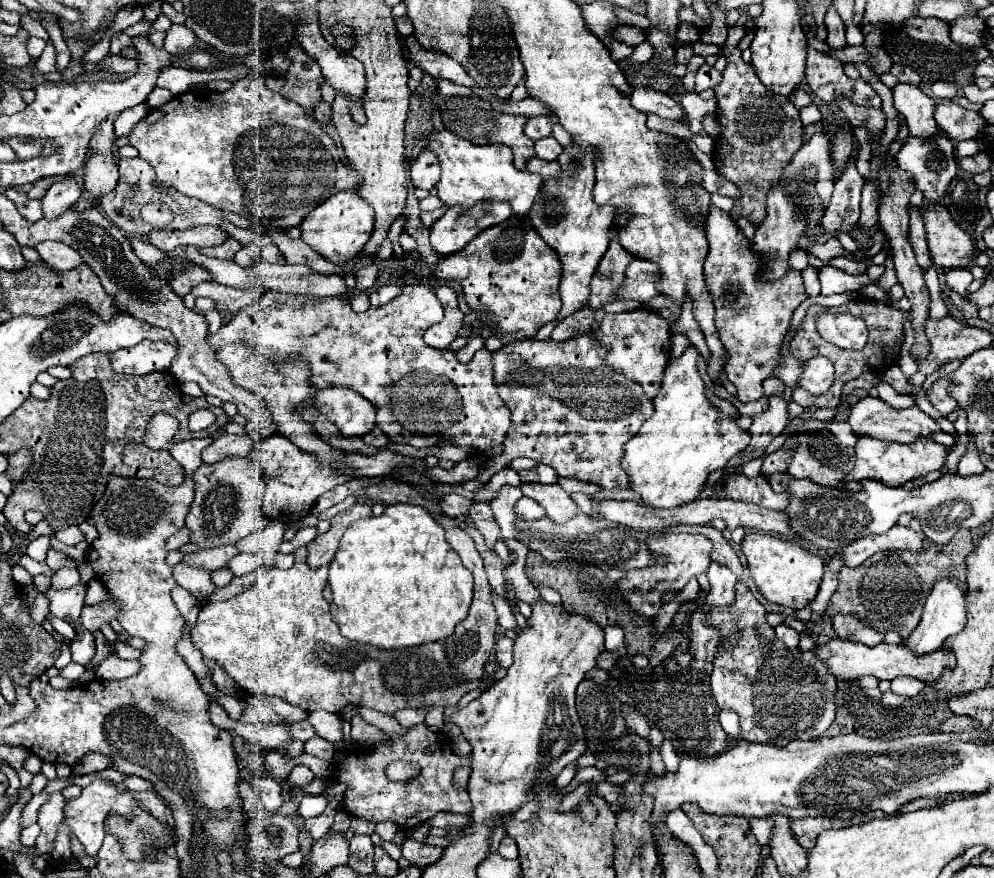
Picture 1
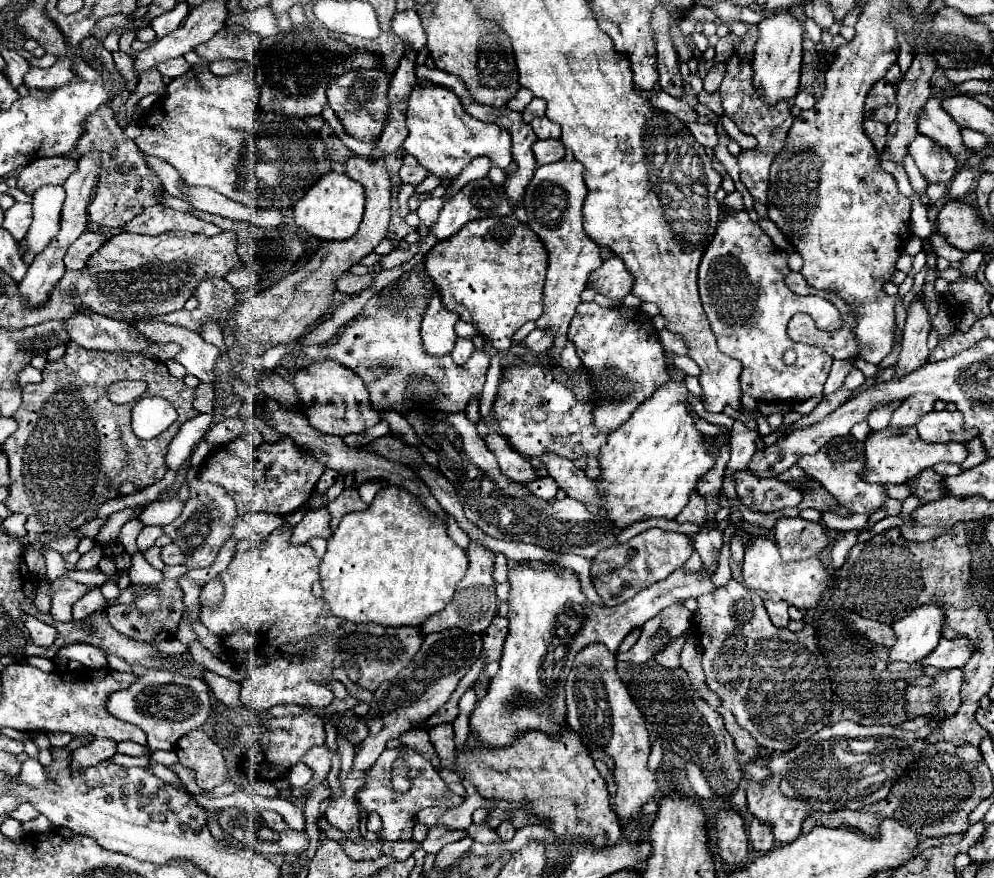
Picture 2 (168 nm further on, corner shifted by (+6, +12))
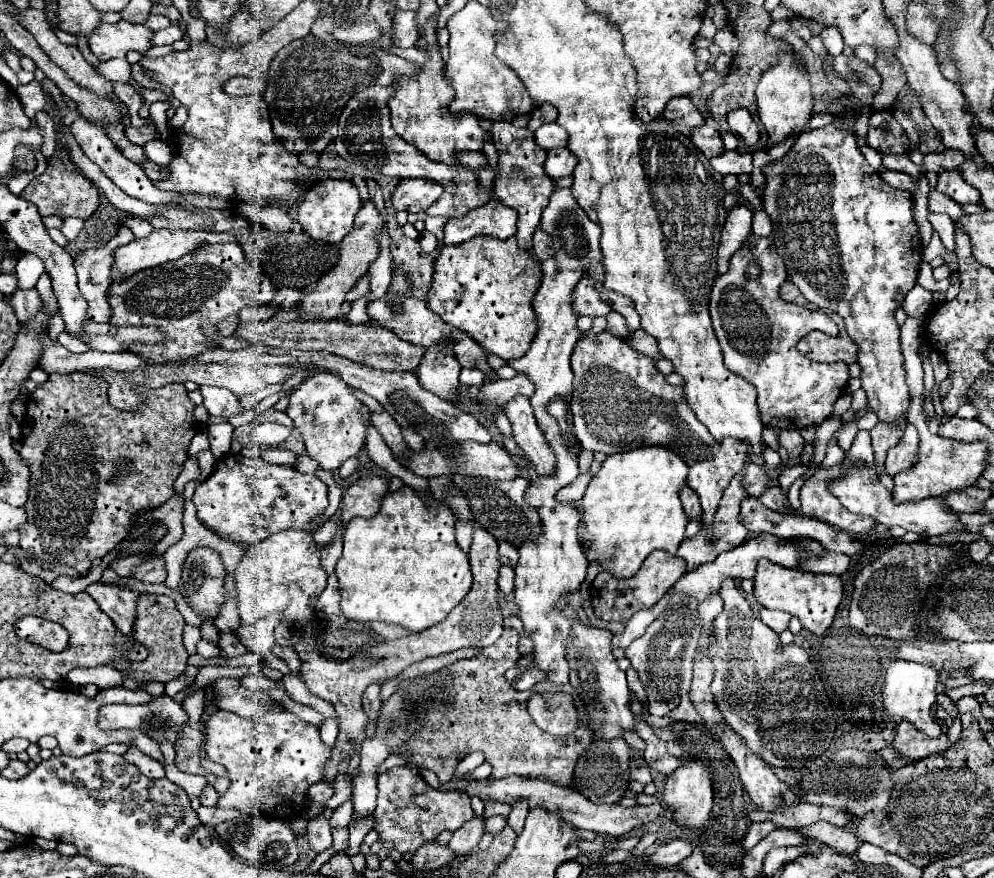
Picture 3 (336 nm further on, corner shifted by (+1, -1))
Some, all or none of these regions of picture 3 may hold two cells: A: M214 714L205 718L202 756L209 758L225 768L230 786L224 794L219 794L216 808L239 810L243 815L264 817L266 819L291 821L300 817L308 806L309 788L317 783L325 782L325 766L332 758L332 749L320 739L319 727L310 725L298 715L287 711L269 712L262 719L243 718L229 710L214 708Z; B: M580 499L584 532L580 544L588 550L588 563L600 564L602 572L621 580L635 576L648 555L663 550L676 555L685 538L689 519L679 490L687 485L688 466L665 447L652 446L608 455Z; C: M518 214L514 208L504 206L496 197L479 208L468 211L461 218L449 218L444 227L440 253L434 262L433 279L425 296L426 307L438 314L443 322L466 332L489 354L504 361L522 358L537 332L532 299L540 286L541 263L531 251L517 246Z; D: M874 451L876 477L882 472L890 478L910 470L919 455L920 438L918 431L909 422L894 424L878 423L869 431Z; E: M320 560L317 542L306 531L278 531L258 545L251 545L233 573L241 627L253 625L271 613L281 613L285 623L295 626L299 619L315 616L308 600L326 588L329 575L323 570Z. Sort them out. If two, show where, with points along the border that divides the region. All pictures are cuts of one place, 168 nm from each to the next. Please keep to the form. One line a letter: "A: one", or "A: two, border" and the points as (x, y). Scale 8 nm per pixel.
A: one
B: one
C: two, border (514, 237), (499, 239), (493, 235), (480, 234), (474, 235), (461, 243), (442, 245)
D: two, border (905, 424), (901, 437), (887, 452), (883, 464), (885, 470)
E: one

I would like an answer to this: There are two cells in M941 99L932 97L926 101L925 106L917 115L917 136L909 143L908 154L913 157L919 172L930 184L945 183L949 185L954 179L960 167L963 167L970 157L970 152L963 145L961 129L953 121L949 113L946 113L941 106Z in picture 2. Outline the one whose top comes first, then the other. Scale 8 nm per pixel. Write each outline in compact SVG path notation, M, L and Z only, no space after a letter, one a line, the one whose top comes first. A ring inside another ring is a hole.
M932 96L926 101L925 106L917 115L917 130L926 137L933 139L944 149L949 150L960 168L963 167L971 154L963 145L959 125L953 121L949 113L944 111L941 103L941 99Z
M919 132L909 143L908 154L913 157L919 172L930 184L949 185L959 169L957 160L949 150Z

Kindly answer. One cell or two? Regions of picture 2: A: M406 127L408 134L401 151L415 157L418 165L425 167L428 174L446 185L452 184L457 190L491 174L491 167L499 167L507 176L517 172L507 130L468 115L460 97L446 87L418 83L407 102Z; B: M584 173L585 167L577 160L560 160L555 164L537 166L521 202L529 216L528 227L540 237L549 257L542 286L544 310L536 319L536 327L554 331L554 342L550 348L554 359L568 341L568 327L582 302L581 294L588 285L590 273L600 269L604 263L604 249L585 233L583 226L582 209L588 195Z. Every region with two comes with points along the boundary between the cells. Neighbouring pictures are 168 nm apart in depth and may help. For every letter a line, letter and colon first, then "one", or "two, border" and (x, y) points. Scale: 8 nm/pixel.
A: two, border (491, 166), (484, 156), (477, 156), (452, 183)
B: one

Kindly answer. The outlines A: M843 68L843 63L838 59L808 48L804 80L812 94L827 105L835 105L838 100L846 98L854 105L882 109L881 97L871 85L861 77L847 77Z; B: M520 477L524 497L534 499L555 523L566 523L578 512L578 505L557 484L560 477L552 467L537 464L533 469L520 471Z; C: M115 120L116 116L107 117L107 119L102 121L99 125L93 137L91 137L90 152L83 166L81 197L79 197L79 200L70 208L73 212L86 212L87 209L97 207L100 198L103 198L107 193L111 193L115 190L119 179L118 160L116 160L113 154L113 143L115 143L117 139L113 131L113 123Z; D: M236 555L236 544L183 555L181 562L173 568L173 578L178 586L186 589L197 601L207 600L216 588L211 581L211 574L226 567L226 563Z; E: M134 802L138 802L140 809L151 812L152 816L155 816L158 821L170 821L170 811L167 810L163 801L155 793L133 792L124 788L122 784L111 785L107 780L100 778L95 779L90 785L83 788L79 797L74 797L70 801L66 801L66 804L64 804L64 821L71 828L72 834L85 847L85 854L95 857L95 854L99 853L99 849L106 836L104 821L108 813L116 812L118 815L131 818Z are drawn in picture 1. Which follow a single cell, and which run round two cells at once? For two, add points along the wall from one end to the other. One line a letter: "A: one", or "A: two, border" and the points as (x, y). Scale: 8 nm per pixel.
A: one
B: two, border (522, 482), (539, 482), (556, 483)
C: one
D: two, border (181, 562), (208, 570), (211, 573)
E: one

